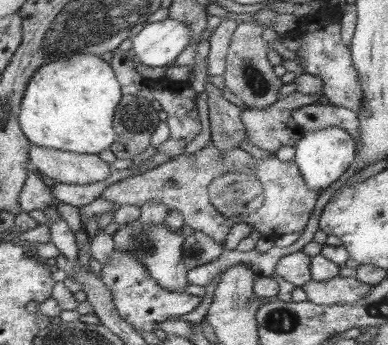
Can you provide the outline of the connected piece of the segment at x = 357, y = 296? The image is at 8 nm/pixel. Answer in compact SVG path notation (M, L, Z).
M330 277L328 281L308 281L302 285L306 299L314 305L346 305L356 303L372 289L356 277Z

